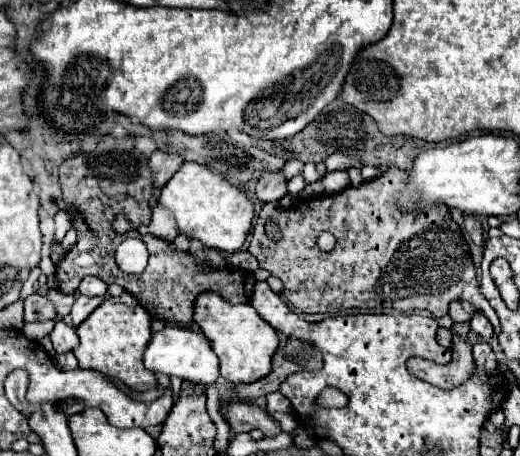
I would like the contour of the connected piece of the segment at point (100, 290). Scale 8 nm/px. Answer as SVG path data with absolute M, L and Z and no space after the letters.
M85 277L79 283L77 293L85 295L85 297L97 297L97 295L107 295L107 283L103 283L97 277Z

